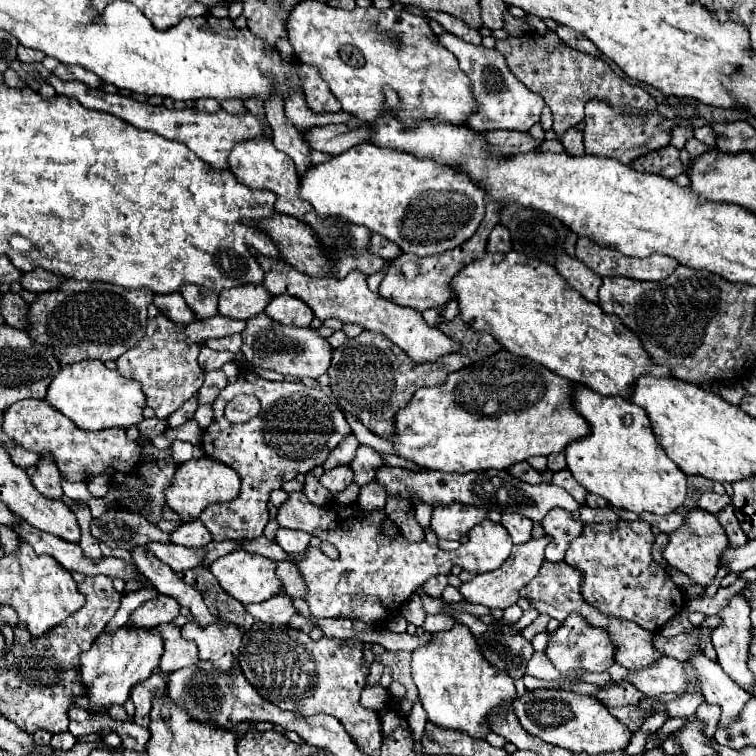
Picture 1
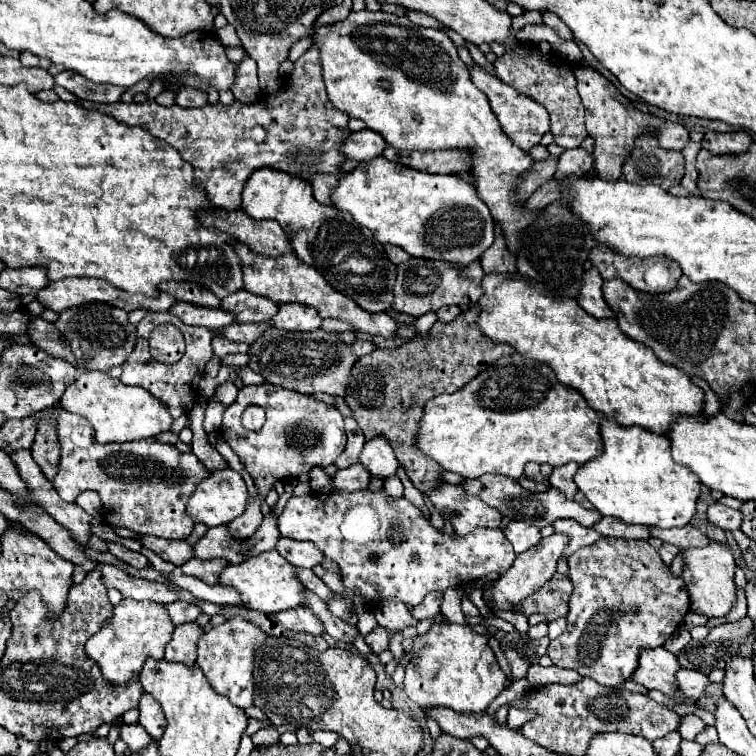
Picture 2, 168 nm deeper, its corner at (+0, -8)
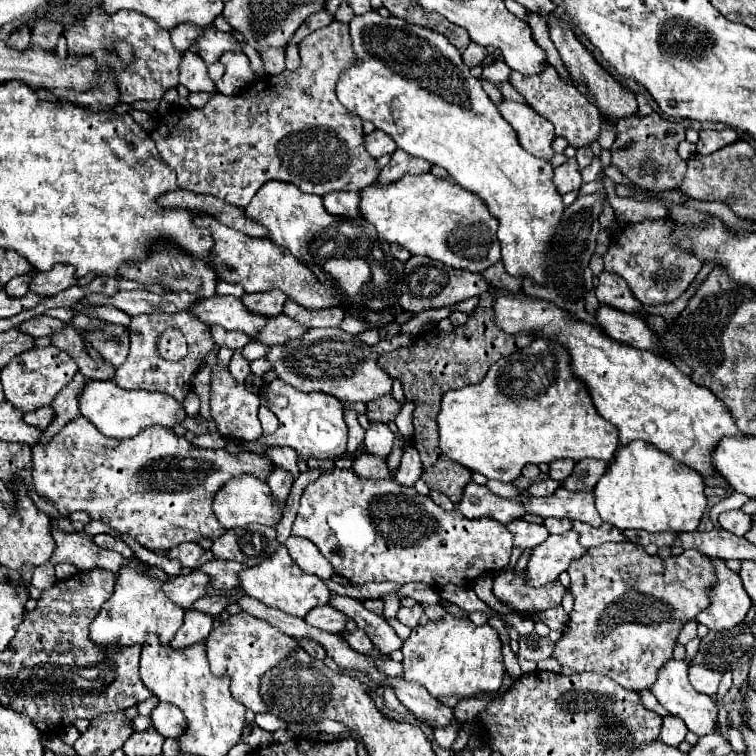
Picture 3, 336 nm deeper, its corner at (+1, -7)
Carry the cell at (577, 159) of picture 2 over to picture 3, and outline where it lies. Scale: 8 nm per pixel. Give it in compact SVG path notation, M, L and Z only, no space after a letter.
M568 158L568 162L564 162L562 166L554 168L554 184L558 188L560 194L578 190L582 186L582 178L580 178L580 168L576 158Z

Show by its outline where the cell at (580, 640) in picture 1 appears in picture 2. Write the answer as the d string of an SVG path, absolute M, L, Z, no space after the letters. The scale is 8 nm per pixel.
M607 537L599 543L583 547L567 557L573 593L569 599L567 629L549 643L547 655L557 667L573 669L583 677L593 677L601 685L621 685L629 681L639 665L641 649L661 647L679 627L689 611L689 591L683 577L675 577L661 561L659 553L647 541L627 541Z

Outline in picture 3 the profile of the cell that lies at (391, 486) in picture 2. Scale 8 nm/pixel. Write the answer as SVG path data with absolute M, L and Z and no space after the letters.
M408 440L406 442L406 450L404 450L404 456L402 456L402 462L400 462L400 468L398 468L396 476L394 476L394 480L398 484L402 484L402 486L412 486L420 478L420 468L422 468L420 456L414 450L412 442Z

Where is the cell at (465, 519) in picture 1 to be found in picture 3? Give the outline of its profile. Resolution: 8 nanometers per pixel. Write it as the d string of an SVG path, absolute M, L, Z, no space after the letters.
M474 482L464 486L456 508L462 512L462 516L470 520L488 516L488 518L498 520L500 524L508 524L526 514L526 510L516 500L498 498L486 486L478 486Z

